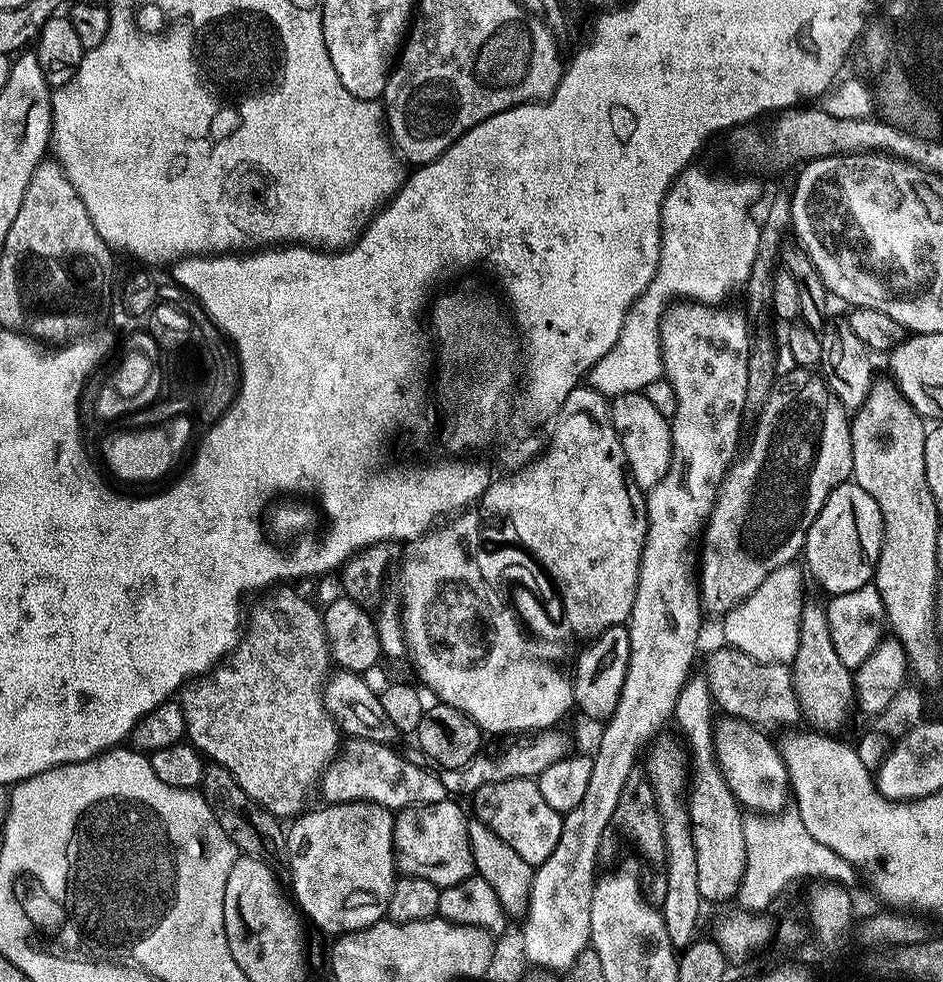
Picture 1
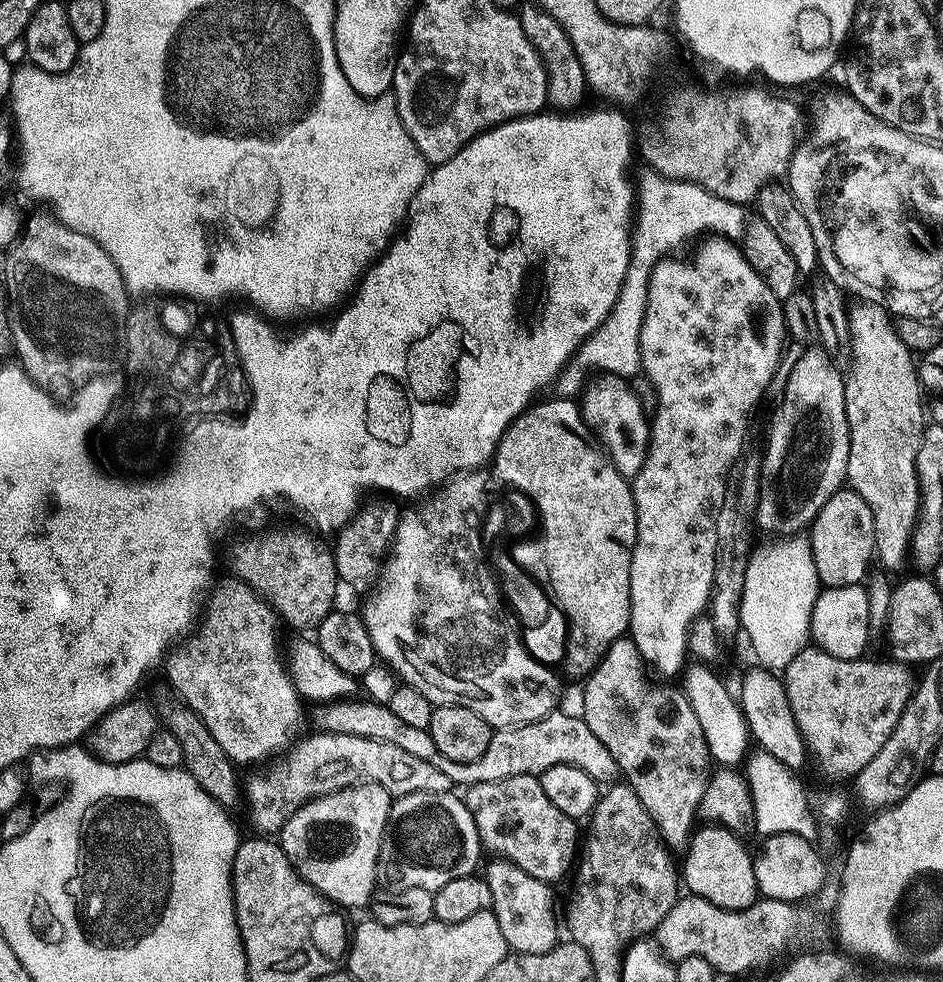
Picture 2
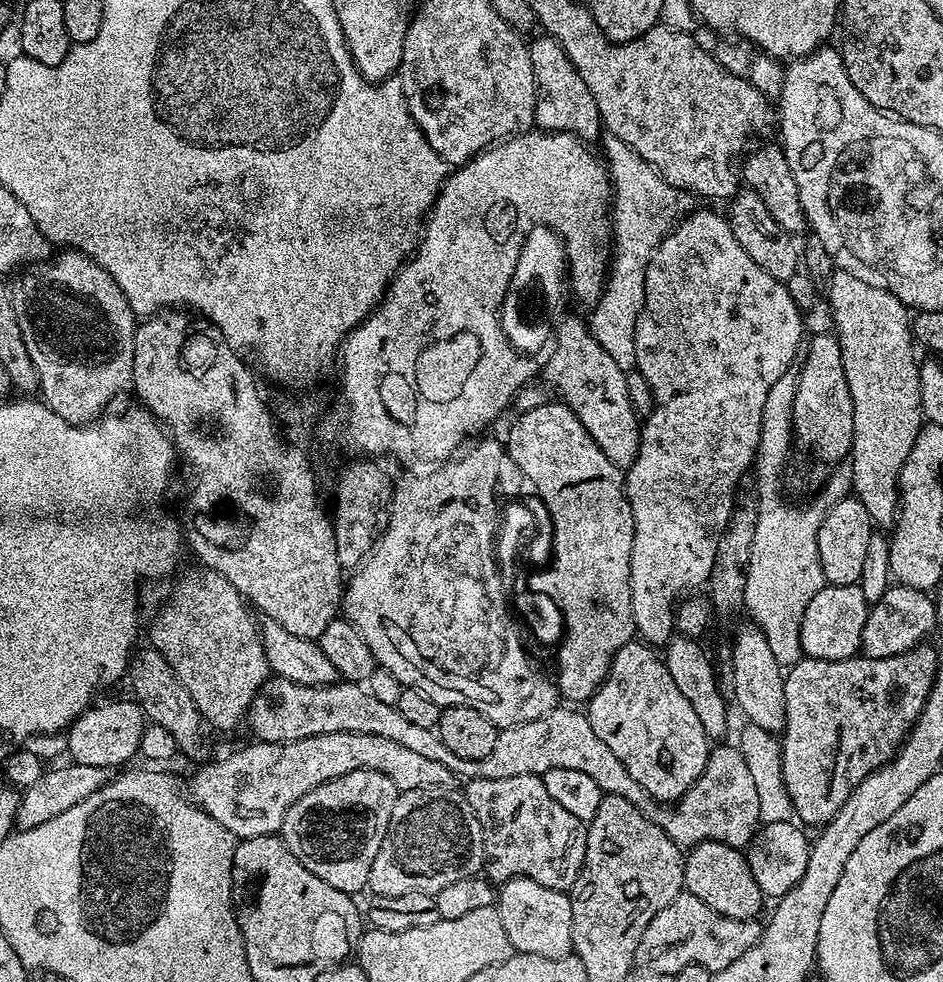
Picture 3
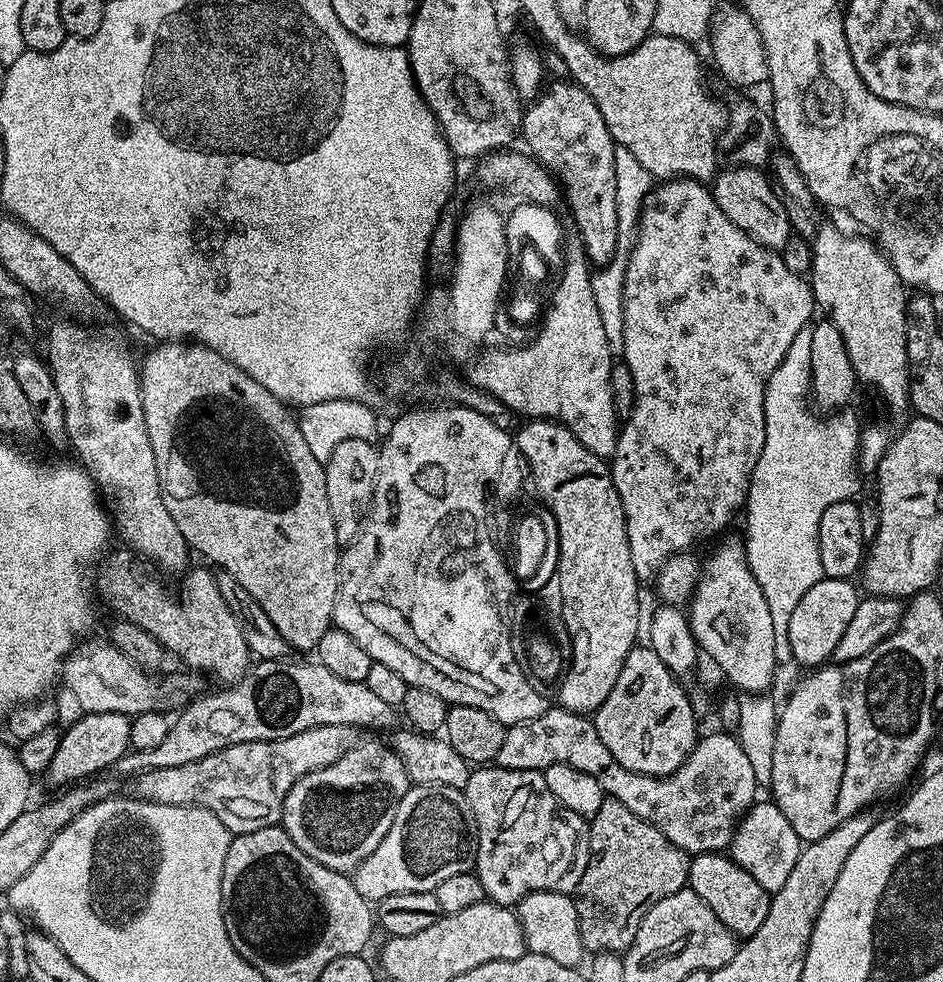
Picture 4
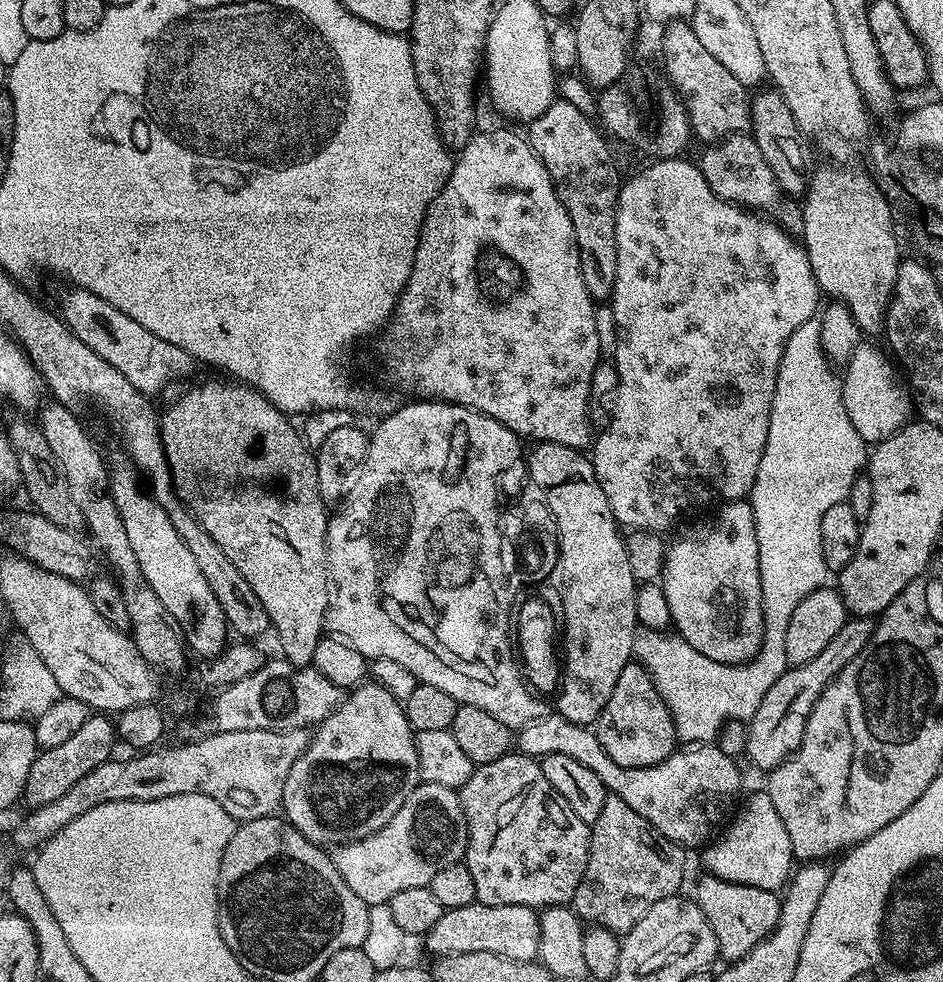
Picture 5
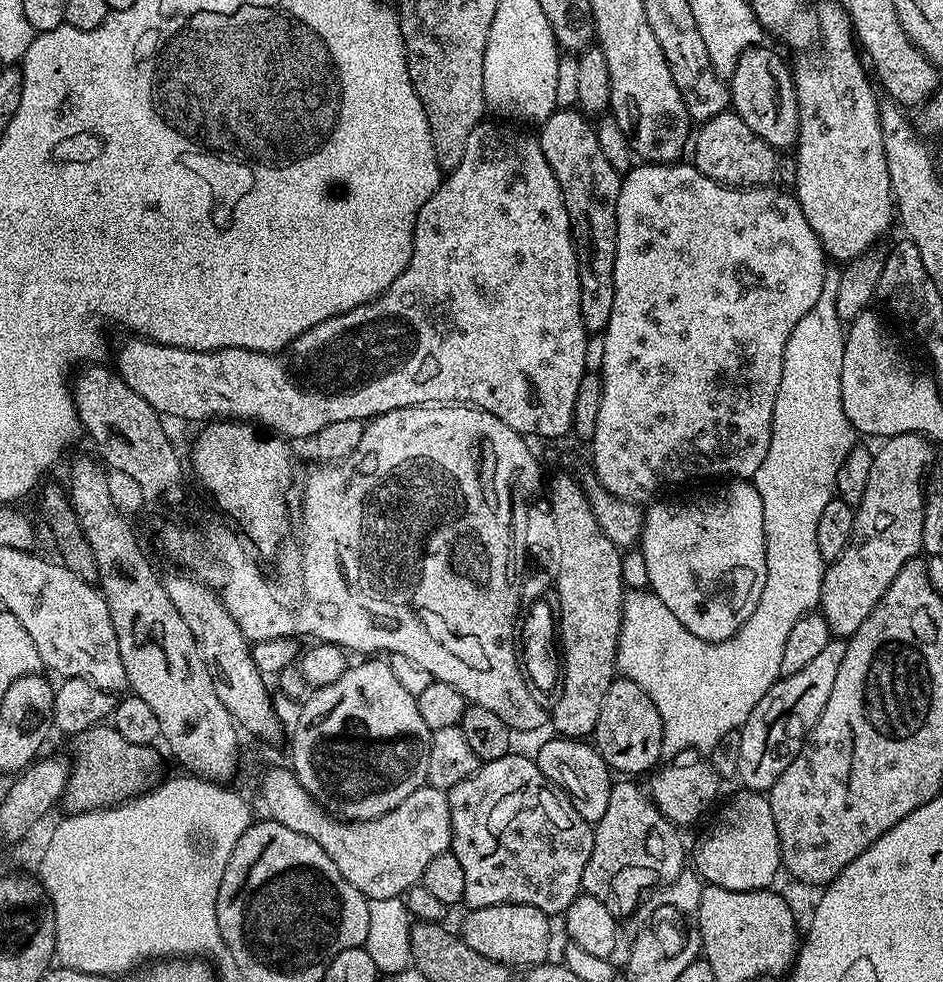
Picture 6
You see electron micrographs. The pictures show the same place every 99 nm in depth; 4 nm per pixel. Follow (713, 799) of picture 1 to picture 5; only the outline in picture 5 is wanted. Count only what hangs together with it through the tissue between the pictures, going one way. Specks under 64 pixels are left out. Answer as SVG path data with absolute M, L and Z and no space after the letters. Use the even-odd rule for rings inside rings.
M709 874L702 876L696 884L694 899L702 914L706 914L706 922L710 922L710 930L714 930L717 953L723 959L725 956L725 961L728 962L741 960L778 926L781 897L770 889L724 881L720 877Z

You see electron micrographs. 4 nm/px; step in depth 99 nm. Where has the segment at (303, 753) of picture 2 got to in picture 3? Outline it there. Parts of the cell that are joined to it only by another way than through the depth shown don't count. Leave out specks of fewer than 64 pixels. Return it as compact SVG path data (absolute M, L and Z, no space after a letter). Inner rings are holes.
M335 732L287 740L285 744L251 743L241 752L201 763L197 767L200 769L188 780L188 792L186 788L187 799L240 840L279 833L286 810L290 810L298 798L354 770L378 770L386 774L400 792L415 788L455 789L458 784L458 777L450 766L442 766L442 762L434 762L398 742L390 742L390 738L378 738L374 734Z

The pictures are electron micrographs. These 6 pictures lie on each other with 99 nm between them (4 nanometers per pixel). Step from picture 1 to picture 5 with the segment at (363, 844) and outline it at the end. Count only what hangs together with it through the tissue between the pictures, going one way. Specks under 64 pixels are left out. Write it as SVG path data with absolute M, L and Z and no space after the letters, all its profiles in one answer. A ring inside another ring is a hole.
M365 682L361 684L360 687L351 689L351 691L341 699L340 706L335 708L315 731L311 733L308 741L308 749L301 754L298 758L298 762L294 762L294 766L290 766L290 774L286 774L286 782L284 783L282 798L280 799L282 816L289 824L294 825L310 842L321 846L352 844L355 840L366 838L370 834L377 832L380 828L384 828L388 825L390 818L394 818L394 814L398 814L402 802L406 802L406 798L410 798L410 794L421 782L416 737L404 713L403 703L396 700L394 694L390 694L390 690L386 690L382 685L375 682Z

